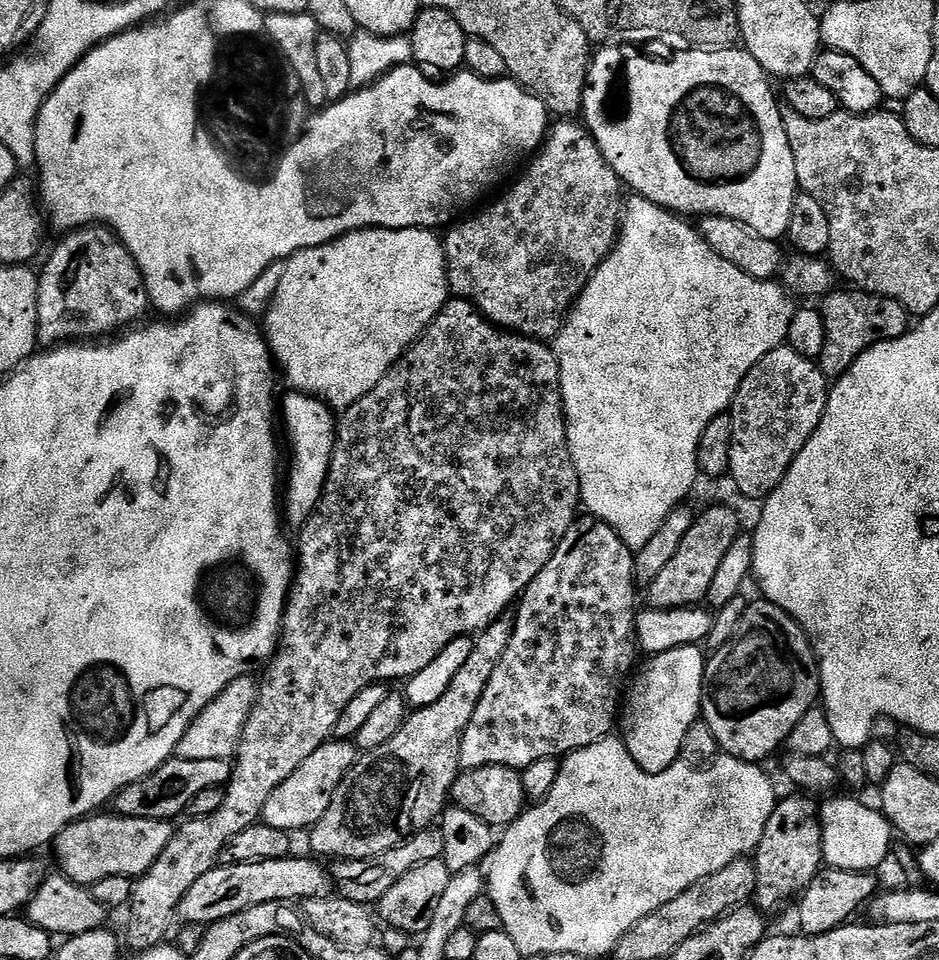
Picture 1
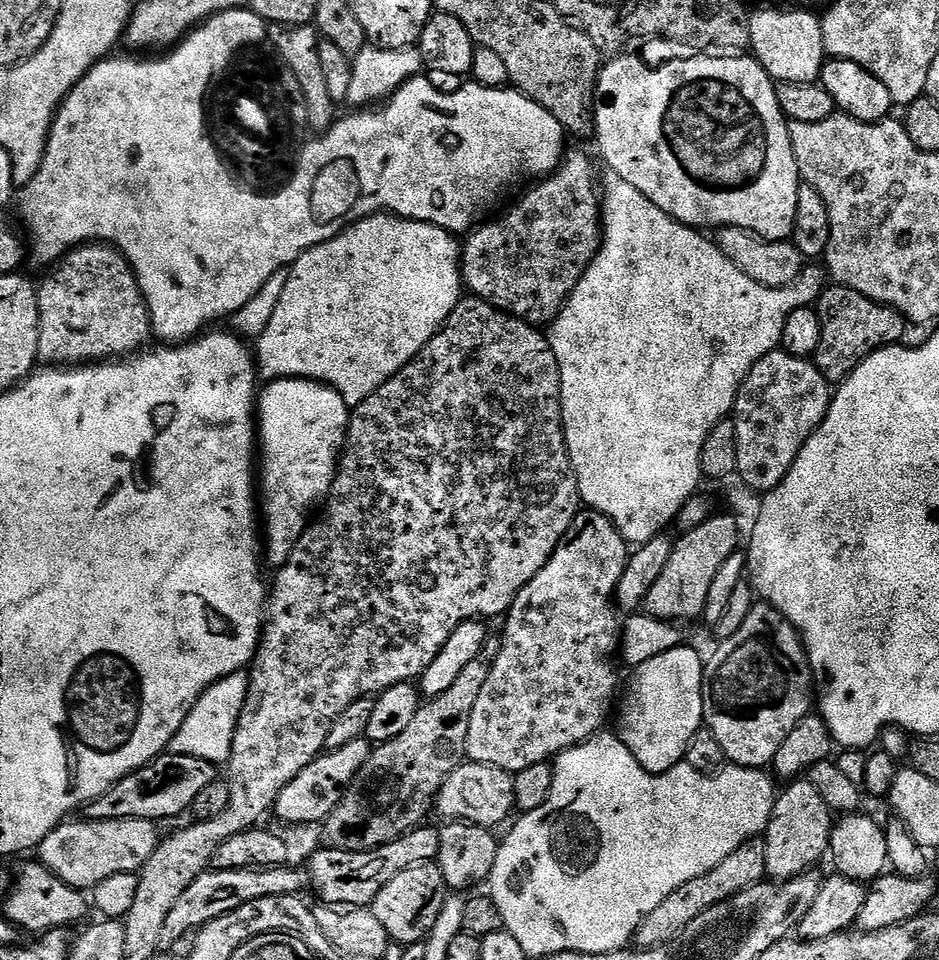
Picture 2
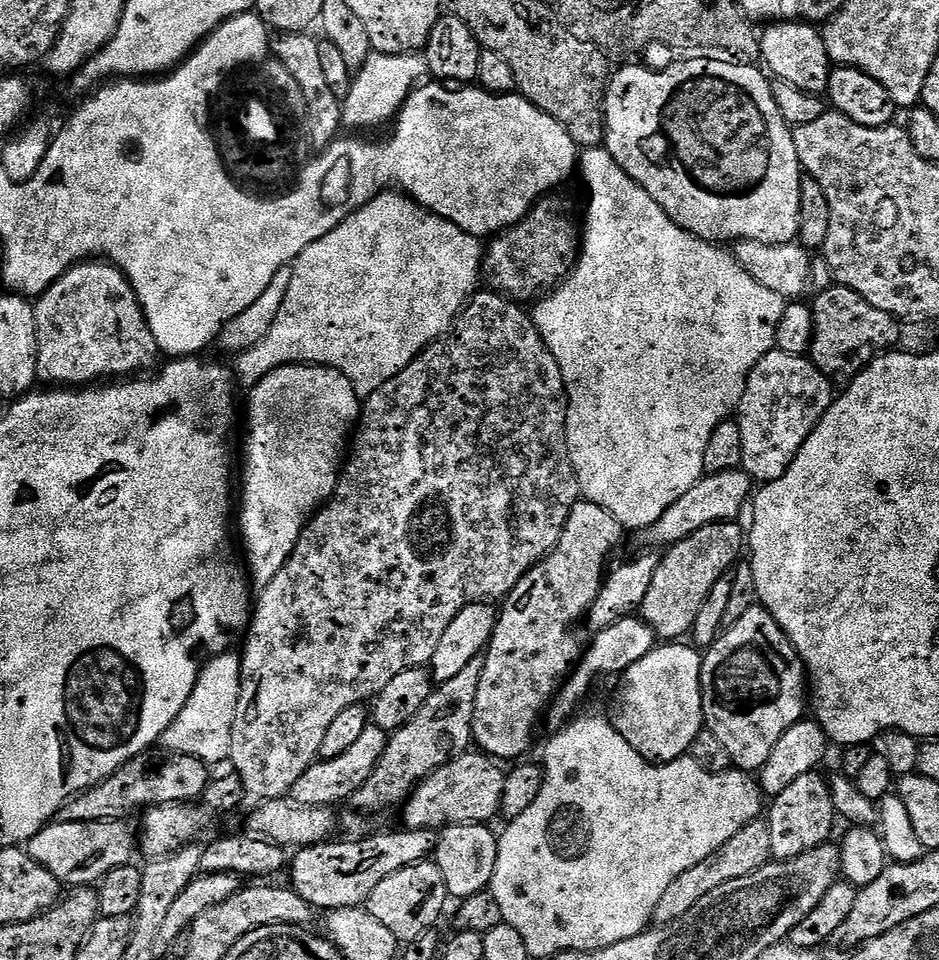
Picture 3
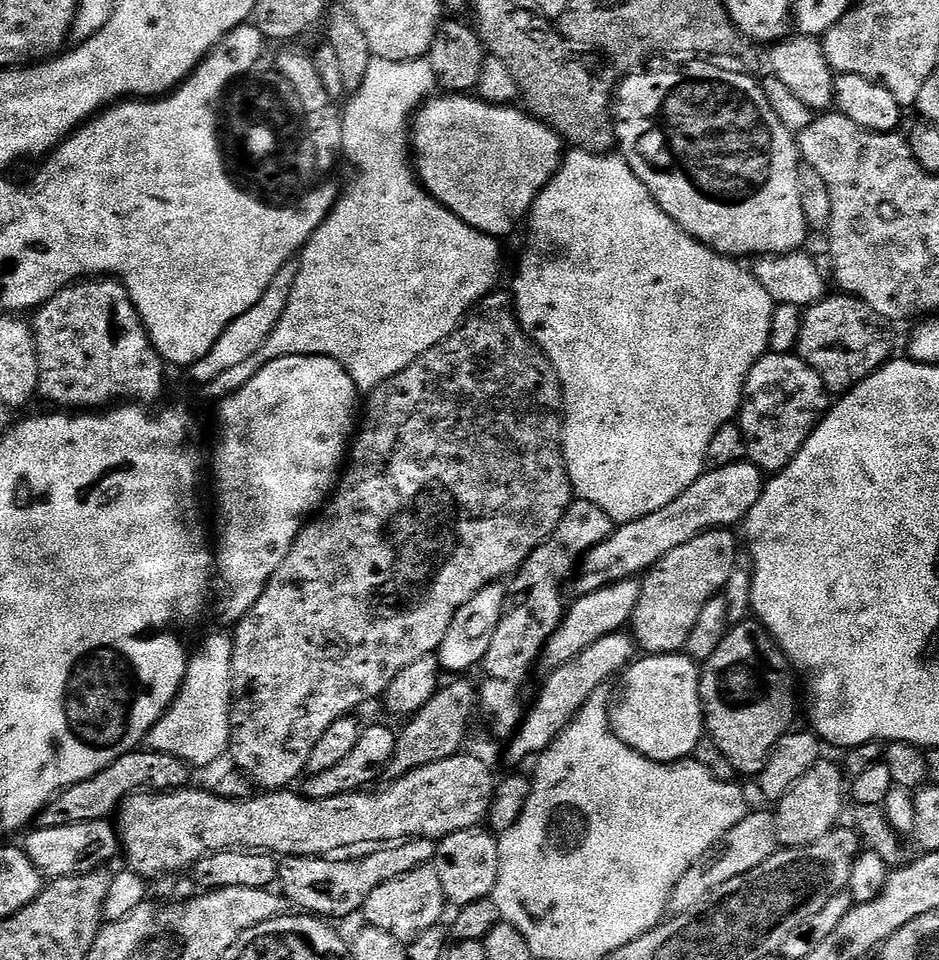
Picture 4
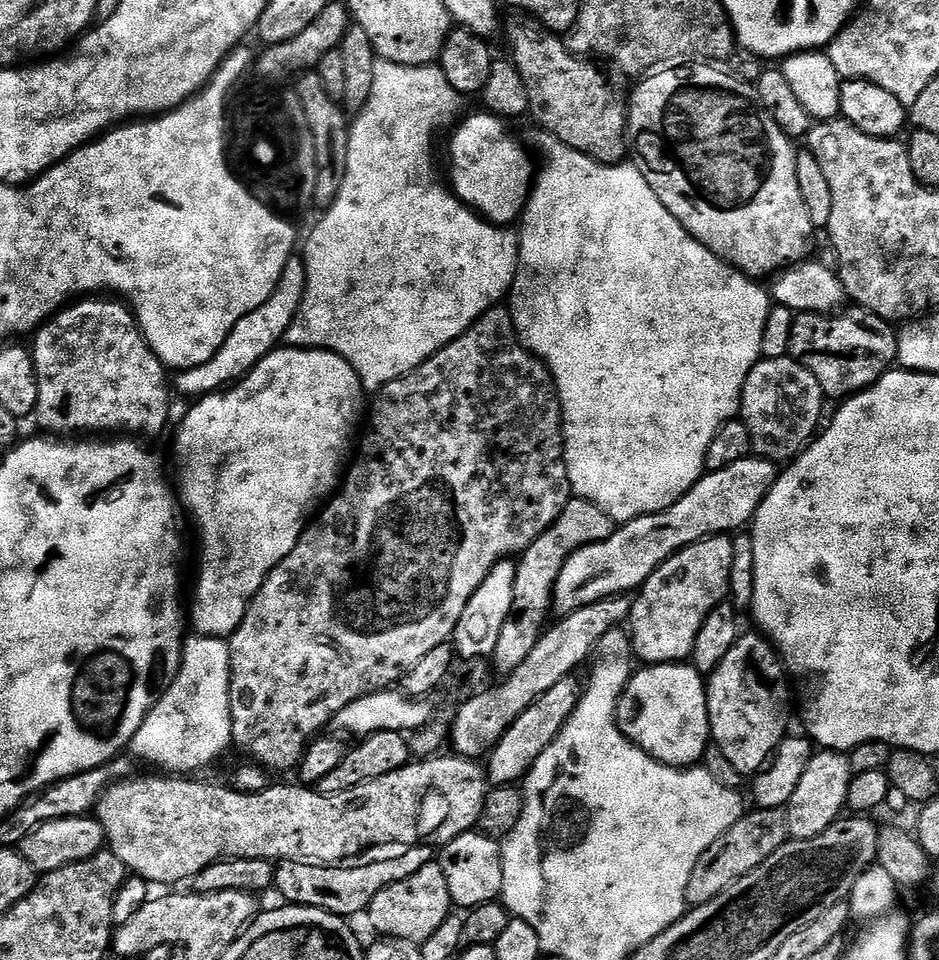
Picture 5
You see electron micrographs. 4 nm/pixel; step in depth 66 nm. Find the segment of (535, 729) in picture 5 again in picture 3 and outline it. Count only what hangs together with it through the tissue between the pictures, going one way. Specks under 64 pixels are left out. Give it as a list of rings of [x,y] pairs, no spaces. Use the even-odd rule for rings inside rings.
[[[636,616],[622,618],[618,622],[614,622],[614,626],[595,633],[591,638],[593,639],[592,645],[589,648],[587,645],[583,649],[578,663],[573,667],[564,683],[560,685],[560,691],[556,693],[546,713],[546,724],[548,720],[552,730],[565,727],[573,719],[574,713],[572,711],[587,698],[592,683],[599,676],[619,677],[627,668],[634,666],[634,662],[646,658],[646,654],[650,654],[658,644],[656,635],[650,630],[648,623]]]

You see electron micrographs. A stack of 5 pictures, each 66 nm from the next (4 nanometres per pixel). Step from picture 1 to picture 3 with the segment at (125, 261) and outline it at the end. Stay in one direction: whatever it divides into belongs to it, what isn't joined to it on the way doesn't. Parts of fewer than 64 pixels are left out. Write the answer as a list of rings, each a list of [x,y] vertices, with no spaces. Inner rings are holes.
[[[111,262],[77,264],[66,274],[62,274],[62,278],[54,287],[42,293],[35,301],[34,307],[38,334],[36,378],[41,385],[96,386],[101,382],[112,382],[117,378],[132,378],[137,374],[147,373],[157,367],[156,359],[161,359],[160,347],[158,342],[154,342],[154,334],[150,334],[146,314],[138,302],[131,282],[124,271]]]

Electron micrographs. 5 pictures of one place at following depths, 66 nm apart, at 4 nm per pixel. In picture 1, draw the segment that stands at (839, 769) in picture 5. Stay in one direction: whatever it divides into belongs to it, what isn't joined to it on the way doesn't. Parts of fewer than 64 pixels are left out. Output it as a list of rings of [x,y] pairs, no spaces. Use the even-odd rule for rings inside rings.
[[[796,795],[800,796],[788,796],[785,800],[783,797],[777,803],[754,853],[758,874],[754,904],[768,914],[782,907],[791,896],[799,897],[824,864],[824,829],[820,827],[818,804],[807,795]]]

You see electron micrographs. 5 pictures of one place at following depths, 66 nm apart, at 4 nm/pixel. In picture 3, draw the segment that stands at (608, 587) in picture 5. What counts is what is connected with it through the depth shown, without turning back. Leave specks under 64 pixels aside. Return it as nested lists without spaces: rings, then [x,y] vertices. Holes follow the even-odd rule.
[[[742,470],[705,475],[693,488],[686,490],[686,494],[682,494],[682,498],[678,498],[678,502],[674,502],[674,506],[670,506],[670,510],[666,510],[658,522],[654,522],[654,526],[643,529],[642,536],[648,546],[677,544],[682,542],[682,538],[690,538],[694,530],[702,530],[702,526],[719,524],[722,520],[735,521],[743,508],[745,511],[753,492],[754,482]]]

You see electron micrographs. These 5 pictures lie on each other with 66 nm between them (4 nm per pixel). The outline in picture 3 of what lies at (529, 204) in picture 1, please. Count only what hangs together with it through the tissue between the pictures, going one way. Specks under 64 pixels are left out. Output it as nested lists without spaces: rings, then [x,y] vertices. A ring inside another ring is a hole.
[[[552,194],[539,200],[528,211],[526,218],[522,218],[522,222],[518,222],[515,228],[507,228],[487,245],[482,272],[486,277],[487,287],[491,291],[498,292],[500,295],[517,302],[525,302],[524,300],[532,302],[551,292],[553,288],[563,284],[568,279],[568,274],[575,268],[580,254],[582,228],[577,221],[576,224],[572,221],[572,216],[568,213],[567,202],[559,200],[558,197],[559,195]]]

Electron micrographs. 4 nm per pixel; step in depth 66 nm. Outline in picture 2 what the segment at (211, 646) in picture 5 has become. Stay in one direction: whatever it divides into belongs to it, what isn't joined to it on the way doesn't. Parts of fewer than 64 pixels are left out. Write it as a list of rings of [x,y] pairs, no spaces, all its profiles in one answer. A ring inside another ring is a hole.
[[[243,671],[235,672],[214,681],[198,698],[190,710],[186,722],[172,736],[170,751],[190,758],[202,758],[217,766],[227,765],[234,742],[234,730],[242,714],[242,706],[248,693],[248,677]]]

